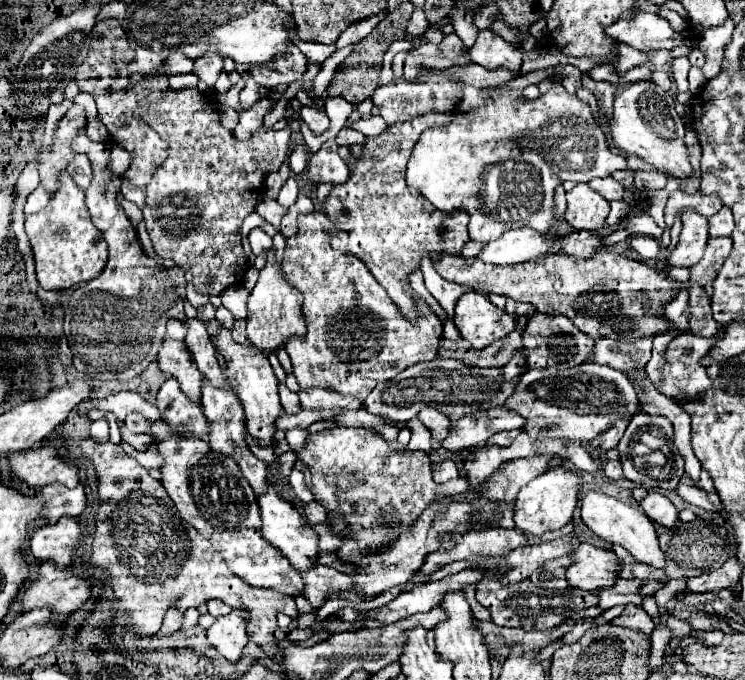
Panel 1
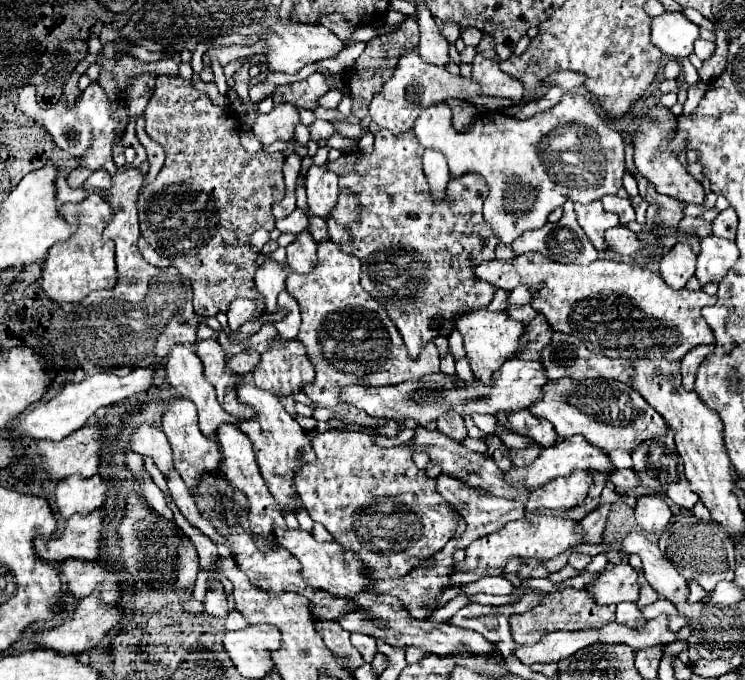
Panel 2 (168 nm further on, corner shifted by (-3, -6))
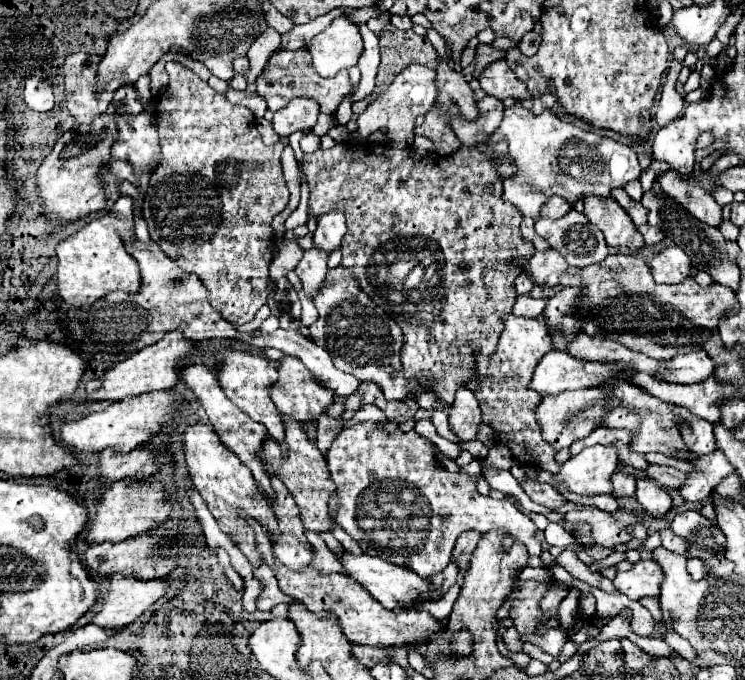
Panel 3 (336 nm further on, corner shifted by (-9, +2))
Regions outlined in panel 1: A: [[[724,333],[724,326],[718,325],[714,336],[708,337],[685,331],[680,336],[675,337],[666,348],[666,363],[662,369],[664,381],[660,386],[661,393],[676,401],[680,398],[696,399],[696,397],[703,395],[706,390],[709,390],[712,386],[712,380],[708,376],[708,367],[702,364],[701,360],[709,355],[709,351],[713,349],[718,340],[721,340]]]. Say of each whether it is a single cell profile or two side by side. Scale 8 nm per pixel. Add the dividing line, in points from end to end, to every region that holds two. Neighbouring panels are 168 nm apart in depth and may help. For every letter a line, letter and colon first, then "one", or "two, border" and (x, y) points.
A: one

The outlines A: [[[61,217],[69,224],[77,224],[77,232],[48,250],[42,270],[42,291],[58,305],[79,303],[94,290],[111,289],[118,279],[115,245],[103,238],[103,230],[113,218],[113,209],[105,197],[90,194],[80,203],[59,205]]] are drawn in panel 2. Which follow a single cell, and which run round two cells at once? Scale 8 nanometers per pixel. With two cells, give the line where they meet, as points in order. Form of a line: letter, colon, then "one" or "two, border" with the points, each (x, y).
A: one

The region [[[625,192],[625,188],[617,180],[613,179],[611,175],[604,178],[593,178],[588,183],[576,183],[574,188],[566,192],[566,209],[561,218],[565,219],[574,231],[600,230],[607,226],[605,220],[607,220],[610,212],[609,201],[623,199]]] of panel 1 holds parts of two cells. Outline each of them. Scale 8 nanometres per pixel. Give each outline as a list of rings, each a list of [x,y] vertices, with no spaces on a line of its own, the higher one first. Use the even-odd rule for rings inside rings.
[[[611,175],[604,178],[593,178],[588,182],[588,186],[592,190],[599,192],[608,201],[621,200],[626,192],[625,188],[617,180],[613,179]]]
[[[576,183],[566,192],[566,209],[562,219],[567,221],[574,231],[600,230],[607,226],[610,202],[599,192],[592,190],[588,183]]]

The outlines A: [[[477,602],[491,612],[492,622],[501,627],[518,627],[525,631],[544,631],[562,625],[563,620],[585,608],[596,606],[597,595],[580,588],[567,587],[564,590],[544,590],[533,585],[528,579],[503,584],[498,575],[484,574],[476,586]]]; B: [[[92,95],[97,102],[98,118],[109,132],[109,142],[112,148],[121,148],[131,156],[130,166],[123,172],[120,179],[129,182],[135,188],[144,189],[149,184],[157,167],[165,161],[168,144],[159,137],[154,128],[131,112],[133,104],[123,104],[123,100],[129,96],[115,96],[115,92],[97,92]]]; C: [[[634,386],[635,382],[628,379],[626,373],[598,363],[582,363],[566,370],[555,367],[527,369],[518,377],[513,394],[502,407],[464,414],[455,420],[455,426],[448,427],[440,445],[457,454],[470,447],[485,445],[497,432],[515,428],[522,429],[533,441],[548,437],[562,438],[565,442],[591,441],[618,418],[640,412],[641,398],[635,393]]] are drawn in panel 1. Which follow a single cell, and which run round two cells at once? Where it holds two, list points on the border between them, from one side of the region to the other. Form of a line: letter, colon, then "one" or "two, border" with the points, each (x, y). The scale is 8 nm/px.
A: one
B: one
C: two, border (502, 407), (518, 413), (524, 419), (522, 428)

